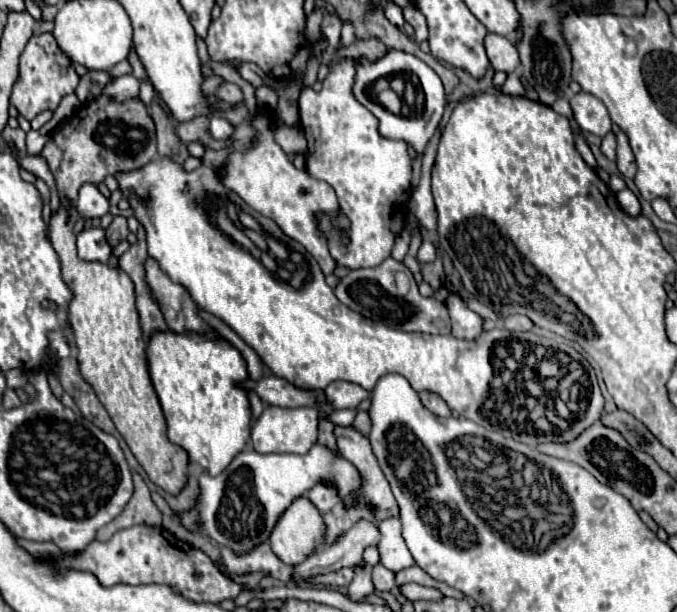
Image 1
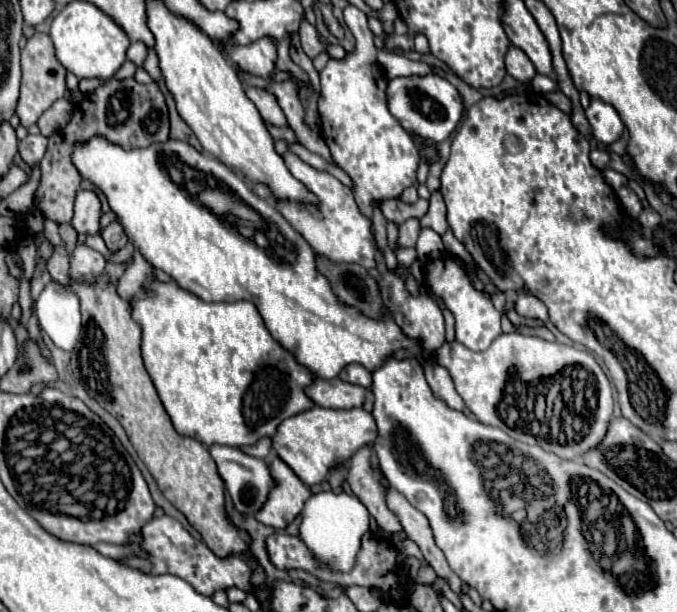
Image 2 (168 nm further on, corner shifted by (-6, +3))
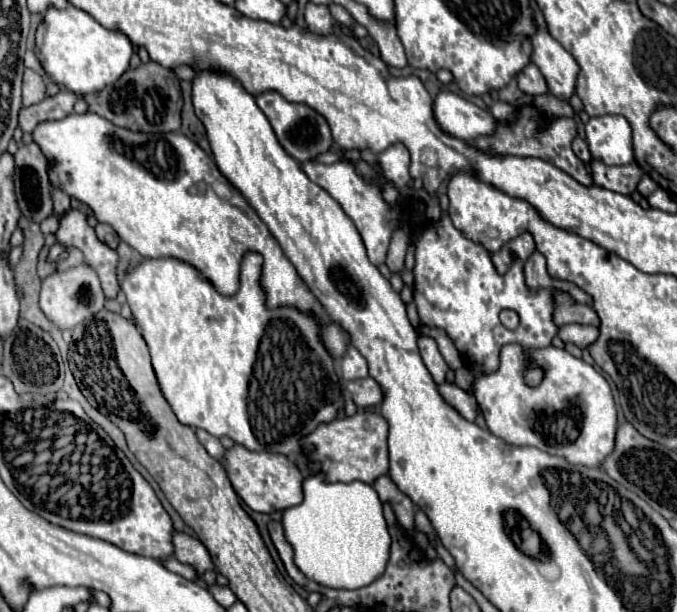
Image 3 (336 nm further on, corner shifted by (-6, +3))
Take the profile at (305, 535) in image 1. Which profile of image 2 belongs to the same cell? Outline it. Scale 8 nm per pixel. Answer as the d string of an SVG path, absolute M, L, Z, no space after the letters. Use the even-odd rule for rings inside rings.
M278 456L272 458L268 466L274 478L274 490L270 490L270 498L266 498L266 506L258 510L256 520L266 526L284 528L300 514L304 502L312 496L312 492Z

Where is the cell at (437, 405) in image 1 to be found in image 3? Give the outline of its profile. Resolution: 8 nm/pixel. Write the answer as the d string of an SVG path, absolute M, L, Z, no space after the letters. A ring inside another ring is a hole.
M418 338L418 348L420 348L420 356L428 368L428 372L432 374L436 384L444 384L446 382L446 372L448 372L448 364L444 362L442 354L438 352L438 346L432 338Z

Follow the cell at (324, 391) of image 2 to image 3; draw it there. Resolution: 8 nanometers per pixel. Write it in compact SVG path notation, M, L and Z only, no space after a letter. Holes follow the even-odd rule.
M368 376L362 380L352 380L346 384L346 390L352 394L352 400L358 408L368 408L376 406L382 400L382 390L380 386Z

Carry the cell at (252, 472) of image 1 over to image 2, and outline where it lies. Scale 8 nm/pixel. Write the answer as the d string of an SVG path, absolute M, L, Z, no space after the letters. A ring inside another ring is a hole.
M212 444L210 454L212 454L212 458L214 458L216 466L218 466L220 478L226 482L226 490L230 492L234 506L244 514L256 514L262 508L262 504L266 502L266 496L268 496L270 488L274 486L268 464L264 460L242 454L238 448L222 446L222 444Z

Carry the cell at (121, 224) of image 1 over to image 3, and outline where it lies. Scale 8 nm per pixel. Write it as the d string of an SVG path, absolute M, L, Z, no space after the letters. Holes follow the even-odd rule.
M98 224L98 226L96 226L96 234L98 234L98 238L100 238L106 246L110 246L112 250L114 250L114 248L118 246L118 242L120 242L118 234L116 234L114 228L108 226L108 224Z

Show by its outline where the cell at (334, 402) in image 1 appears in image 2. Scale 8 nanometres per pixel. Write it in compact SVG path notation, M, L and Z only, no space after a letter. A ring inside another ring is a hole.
M350 364L340 372L340 378L350 382L350 384L358 384L364 388L372 386L372 374L362 366L362 364Z

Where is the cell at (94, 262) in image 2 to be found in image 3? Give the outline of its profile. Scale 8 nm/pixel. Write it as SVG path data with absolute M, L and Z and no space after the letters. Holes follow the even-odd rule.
M84 262L80 266L74 266L74 268L68 268L68 270L50 274L42 282L40 308L62 330L64 328L74 328L84 318L94 316L98 310L104 308L104 292L100 288L100 280L98 280L96 270Z

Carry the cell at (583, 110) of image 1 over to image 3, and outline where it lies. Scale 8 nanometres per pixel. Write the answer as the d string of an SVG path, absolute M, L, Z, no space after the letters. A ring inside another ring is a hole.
M618 114L590 118L586 122L586 142L592 156L606 164L634 162L630 124Z

